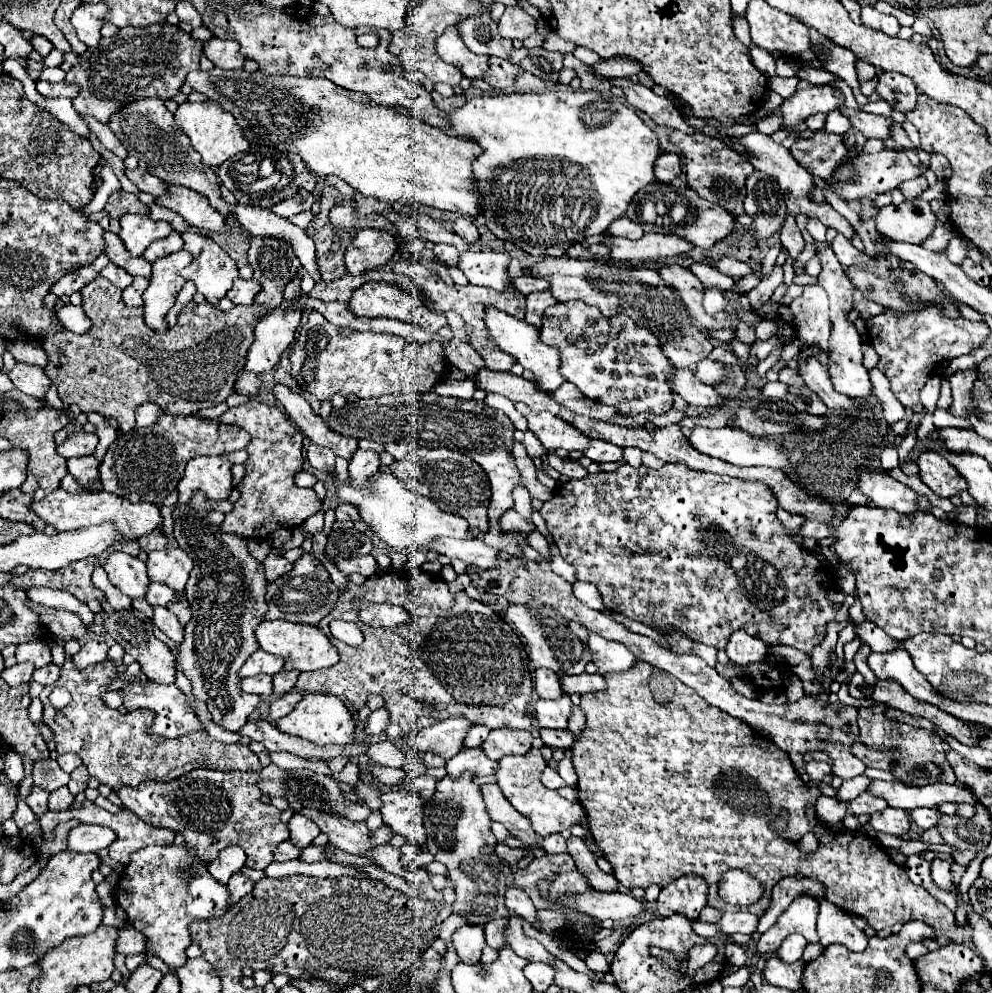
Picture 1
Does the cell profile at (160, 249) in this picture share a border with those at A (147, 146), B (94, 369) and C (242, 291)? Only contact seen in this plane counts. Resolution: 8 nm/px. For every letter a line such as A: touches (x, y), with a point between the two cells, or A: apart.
A: apart
B: apart
C: apart

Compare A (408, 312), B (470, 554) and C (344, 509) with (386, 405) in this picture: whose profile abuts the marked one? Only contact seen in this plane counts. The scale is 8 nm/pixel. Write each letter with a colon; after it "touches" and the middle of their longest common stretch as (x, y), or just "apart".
A: apart
B: touches (490, 546)
C: apart

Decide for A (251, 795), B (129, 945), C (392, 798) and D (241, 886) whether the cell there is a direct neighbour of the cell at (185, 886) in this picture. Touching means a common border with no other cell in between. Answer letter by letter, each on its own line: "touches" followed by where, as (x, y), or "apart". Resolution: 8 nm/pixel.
A: touches (196, 853)
B: touches (140, 933)
C: apart
D: touches (229, 894)

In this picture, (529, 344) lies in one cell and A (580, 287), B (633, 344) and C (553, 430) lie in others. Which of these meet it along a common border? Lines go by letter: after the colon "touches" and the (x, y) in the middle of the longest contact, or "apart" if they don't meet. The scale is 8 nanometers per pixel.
A: apart
B: touches (558, 353)
C: apart

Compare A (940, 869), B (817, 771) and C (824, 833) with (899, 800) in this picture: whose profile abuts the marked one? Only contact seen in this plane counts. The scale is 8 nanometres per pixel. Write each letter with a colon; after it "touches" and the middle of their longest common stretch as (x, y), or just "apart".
A: apart
B: apart
C: apart

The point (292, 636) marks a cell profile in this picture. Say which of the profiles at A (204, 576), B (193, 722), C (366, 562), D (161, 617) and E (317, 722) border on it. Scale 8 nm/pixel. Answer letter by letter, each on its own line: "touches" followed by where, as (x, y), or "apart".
A: touches (255, 634)
B: apart
C: apart
D: apart
E: apart

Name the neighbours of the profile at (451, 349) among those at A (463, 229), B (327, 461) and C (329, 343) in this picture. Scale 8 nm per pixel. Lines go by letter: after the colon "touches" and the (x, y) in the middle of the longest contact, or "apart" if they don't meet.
A: apart
B: apart
C: touches (444, 352)

